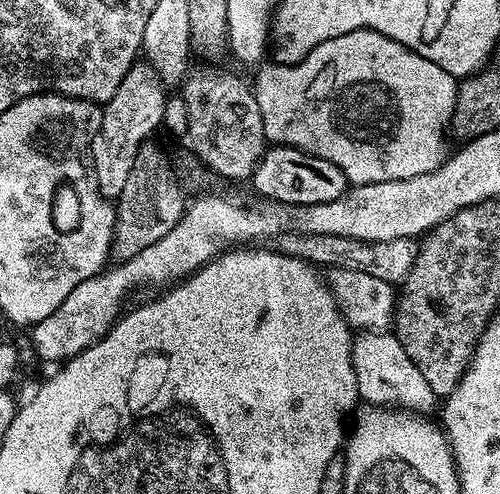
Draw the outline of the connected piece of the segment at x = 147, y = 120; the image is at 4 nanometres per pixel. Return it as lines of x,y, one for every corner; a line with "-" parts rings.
137,62
128,70
125,78
121,78
117,94
102,105
101,126
89,149
89,163
100,194
112,202
118,201
121,190
125,190
125,181
133,170
137,150
154,137
151,135
155,127
167,112
167,96
163,91
164,85
153,75
150,64

